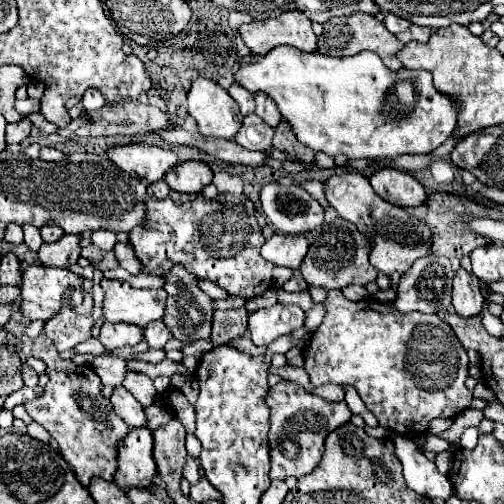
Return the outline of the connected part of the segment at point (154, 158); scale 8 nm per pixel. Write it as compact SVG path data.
M148 143L116 145L108 149L108 157L128 175L146 179L148 183L156 183L164 179L166 171L178 163L174 151L166 151L162 147Z

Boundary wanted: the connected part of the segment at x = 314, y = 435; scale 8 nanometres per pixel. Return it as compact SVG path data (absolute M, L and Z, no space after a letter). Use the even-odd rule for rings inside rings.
M292 381L278 383L270 389L268 397L270 407L270 455L272 455L272 467L270 477L286 479L286 477L302 477L308 475L322 459L324 451L324 439L330 431L340 427L342 423L350 421L352 411L348 409L346 401L328 401L324 397L308 393L304 387Z

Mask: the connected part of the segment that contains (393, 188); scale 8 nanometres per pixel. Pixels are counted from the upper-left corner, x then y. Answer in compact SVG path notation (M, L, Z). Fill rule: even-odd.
M380 167L368 179L374 191L392 205L418 207L426 201L426 189L412 175L404 171L392 167Z

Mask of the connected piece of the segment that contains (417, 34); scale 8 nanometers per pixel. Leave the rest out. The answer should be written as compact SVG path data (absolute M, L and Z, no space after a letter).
M412 25L406 33L398 33L396 37L398 37L402 43L408 43L408 41L420 41L420 43L426 43L430 35L432 35L432 31L430 31L428 27L418 27L418 25Z

